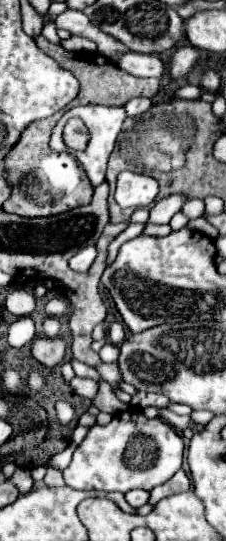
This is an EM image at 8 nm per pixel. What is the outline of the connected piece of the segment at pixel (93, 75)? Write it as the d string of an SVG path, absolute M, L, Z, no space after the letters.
M36 35L34 41L36 41L36 45L38 45L46 55L50 55L60 67L72 71L72 75L78 77L78 81L80 81L80 93L78 93L78 97L74 99L76 105L92 105L92 103L98 103L98 105L100 105L100 103L102 103L102 105L124 105L124 103L130 101L132 97L152 98L159 90L159 79L132 77L132 75L124 73L122 69L118 69L112 61L108 61L108 59L102 57L100 53L86 53L86 51L72 53L72 51L66 51L62 45L56 45L56 43L46 41L42 35Z

